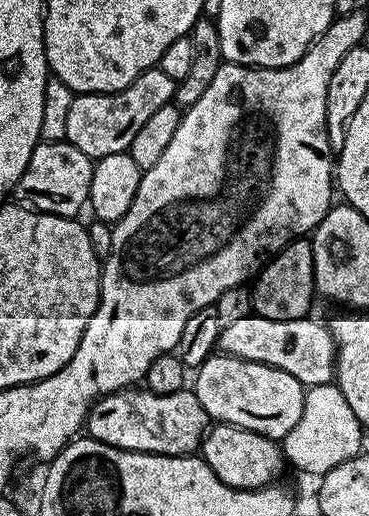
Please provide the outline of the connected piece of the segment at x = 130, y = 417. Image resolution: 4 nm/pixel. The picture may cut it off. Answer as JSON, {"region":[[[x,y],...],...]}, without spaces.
{"region":[[[127,389],[97,399],[86,415],[84,431],[89,438],[116,449],[153,455],[192,455],[201,448],[211,423],[193,390],[157,395],[145,389]]]}

